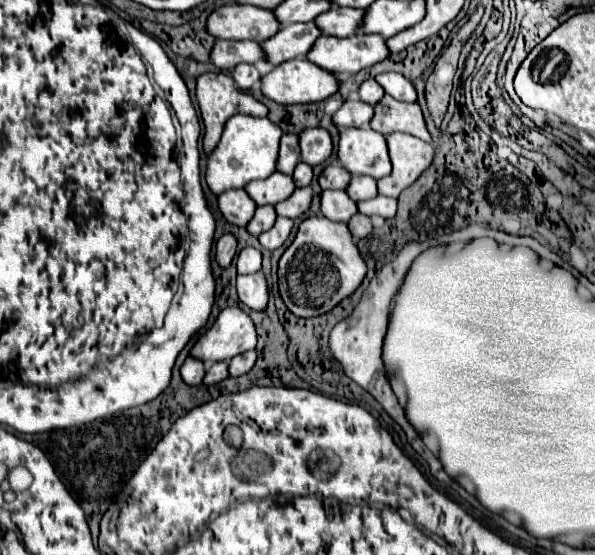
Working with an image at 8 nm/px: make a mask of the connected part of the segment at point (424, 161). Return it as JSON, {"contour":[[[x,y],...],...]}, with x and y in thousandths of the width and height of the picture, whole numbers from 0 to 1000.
{"contour":[[[661,238],[650,249],[661,310],[634,328],[637,350],[667,357],[728,295],[731,267],[691,241]]]}

